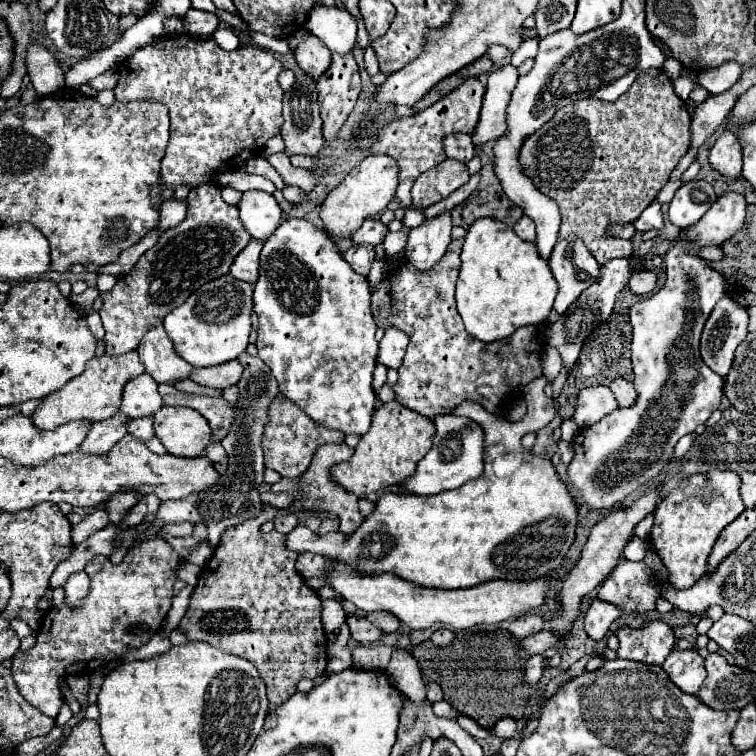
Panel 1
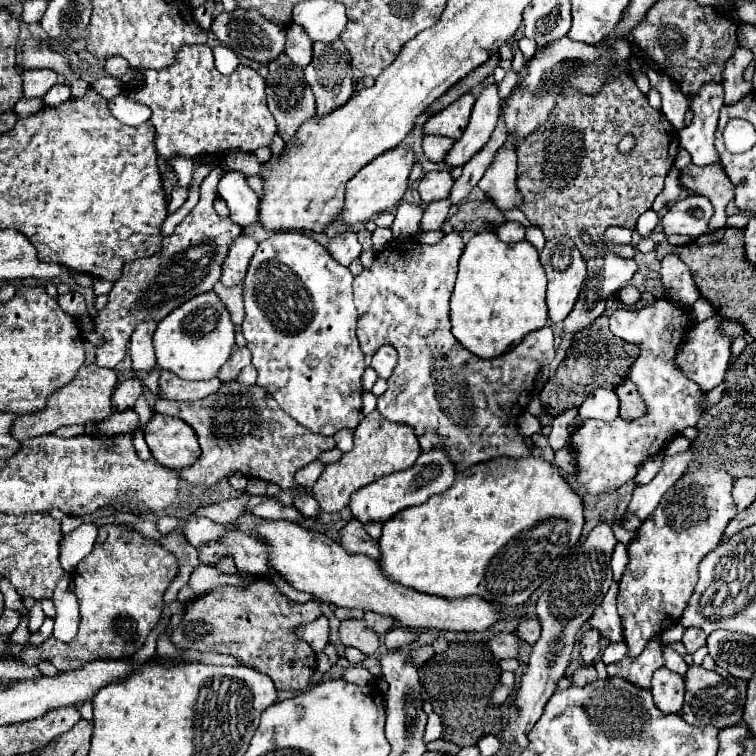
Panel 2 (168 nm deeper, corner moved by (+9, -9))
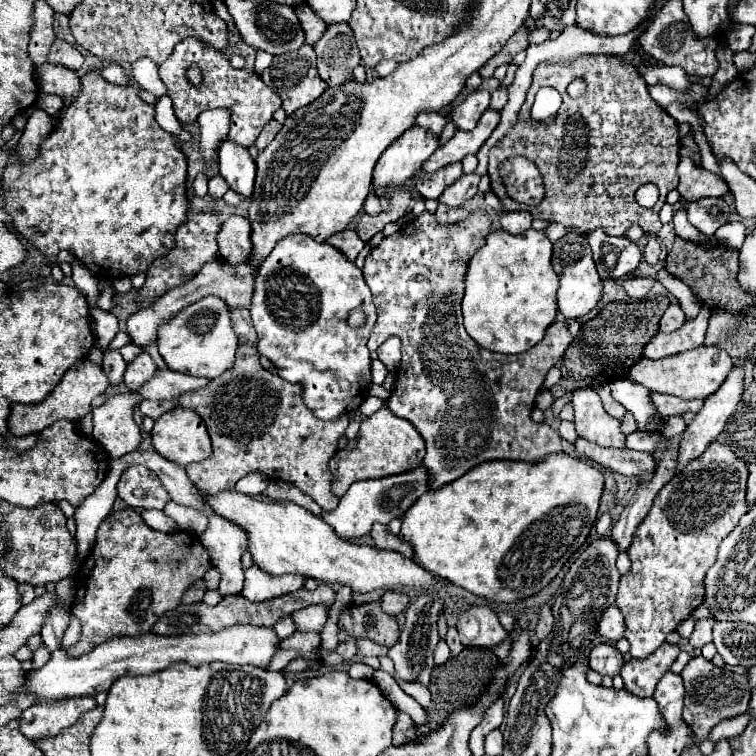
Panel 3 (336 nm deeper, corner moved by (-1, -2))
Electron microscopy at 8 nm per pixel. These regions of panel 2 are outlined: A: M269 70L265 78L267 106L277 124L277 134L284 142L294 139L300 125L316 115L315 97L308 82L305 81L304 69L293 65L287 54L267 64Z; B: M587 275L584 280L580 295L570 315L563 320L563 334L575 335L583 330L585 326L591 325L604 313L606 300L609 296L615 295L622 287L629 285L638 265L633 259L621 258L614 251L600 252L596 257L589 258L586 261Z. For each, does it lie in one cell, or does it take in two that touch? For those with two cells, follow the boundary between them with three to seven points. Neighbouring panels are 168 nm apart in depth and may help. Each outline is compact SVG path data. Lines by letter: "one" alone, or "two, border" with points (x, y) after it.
A: one
B: one

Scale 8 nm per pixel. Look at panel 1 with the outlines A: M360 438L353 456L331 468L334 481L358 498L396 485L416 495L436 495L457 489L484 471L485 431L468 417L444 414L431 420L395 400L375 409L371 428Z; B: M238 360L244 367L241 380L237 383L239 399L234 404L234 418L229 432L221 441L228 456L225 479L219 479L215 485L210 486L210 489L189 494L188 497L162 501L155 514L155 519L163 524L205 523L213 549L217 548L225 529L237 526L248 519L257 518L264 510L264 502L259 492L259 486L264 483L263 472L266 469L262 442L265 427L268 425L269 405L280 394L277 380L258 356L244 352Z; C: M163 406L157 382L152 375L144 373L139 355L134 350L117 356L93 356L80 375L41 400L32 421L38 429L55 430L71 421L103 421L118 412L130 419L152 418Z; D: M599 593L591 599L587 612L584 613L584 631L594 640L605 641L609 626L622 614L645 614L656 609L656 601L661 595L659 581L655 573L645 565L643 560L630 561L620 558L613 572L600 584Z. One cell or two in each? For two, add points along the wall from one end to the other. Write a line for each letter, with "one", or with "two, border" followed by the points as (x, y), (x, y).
A: two, border (432, 419), (435, 433), (431, 446), (418, 461), (413, 475), (401, 485)
B: one
C: two, border (143, 373), (132, 378), (122, 388), (119, 405), (120, 411)
D: two, border (597, 597), (614, 603), (622, 613)

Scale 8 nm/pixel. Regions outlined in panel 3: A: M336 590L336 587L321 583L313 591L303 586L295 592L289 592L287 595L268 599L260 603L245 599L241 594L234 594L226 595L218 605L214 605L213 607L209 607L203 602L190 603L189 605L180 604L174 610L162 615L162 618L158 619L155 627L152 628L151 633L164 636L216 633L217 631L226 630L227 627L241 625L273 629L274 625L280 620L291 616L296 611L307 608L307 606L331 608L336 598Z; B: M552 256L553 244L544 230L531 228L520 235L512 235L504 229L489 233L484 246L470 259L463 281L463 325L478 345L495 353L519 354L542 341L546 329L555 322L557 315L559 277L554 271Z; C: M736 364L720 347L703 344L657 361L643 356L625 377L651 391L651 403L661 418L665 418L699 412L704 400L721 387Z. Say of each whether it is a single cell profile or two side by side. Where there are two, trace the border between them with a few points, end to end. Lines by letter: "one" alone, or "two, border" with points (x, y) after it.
A: one
B: one
C: two, border (651, 391), (656, 390), (658, 392), (674, 394), (685, 399), (701, 398), (703, 400)

